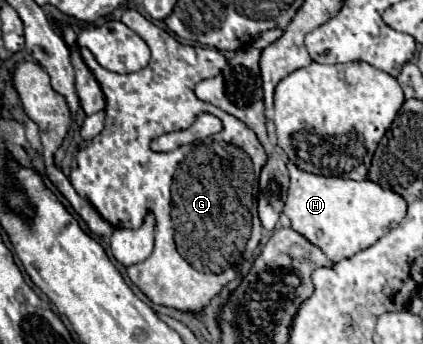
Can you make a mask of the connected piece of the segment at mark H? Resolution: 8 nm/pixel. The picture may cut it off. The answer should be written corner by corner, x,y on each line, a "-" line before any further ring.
288,163
290,189
284,213
292,221
292,229
318,245
330,261
354,257
362,249
374,245
386,231
406,217
406,201
394,191
382,189
372,181
350,181
340,177
322,177
300,171

